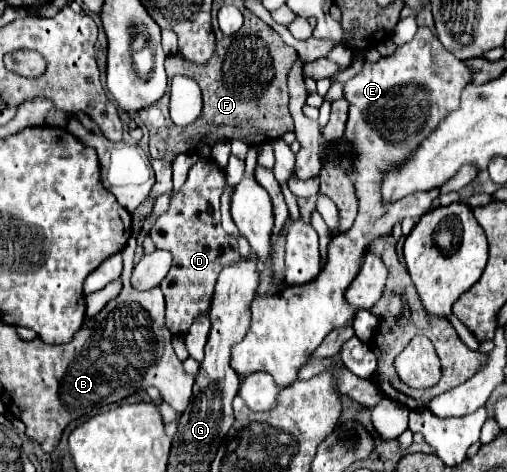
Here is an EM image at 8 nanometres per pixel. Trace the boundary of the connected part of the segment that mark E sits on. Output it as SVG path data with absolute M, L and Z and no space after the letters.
M419 28L417 36L399 46L391 56L381 58L375 64L365 62L363 70L345 82L345 98L349 100L345 138L353 142L357 154L353 182L359 198L359 214L345 234L331 238L327 246L327 266L315 280L301 286L287 286L271 298L257 296L253 300L251 328L247 336L233 346L231 354L231 366L237 374L269 372L279 386L287 386L295 382L297 370L333 328L353 324L357 308L345 302L345 290L357 276L369 242L389 234L393 226L407 216L419 220L431 210L433 198L439 196L439 190L431 190L383 206L379 194L381 174L403 162L407 154L433 132L439 120L459 108L461 90L469 82L471 70L445 50L429 28Z

